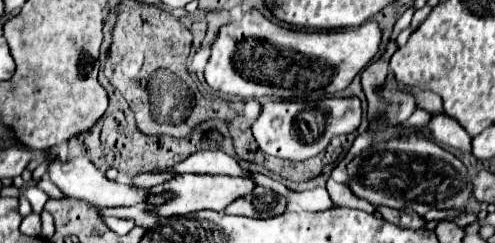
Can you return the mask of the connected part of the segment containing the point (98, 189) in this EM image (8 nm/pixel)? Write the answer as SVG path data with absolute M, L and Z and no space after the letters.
M60 157L52 159L48 165L48 177L50 181L66 195L66 197L76 197L84 199L96 207L122 207L122 205L150 205L150 207L160 207L168 199L172 199L172 191L164 191L160 195L150 193L146 187L136 187L132 183L116 183L110 181L104 171L100 171L94 163L90 163L88 157L76 157L70 161L62 161Z

